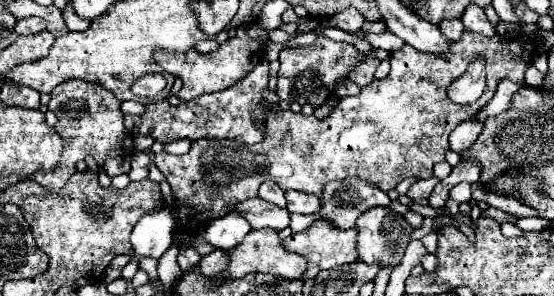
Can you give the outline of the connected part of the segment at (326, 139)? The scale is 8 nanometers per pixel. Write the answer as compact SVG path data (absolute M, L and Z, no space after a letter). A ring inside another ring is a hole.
M465 31L461 41L451 43L447 55L427 55L421 51L415 51L413 47L403 45L399 51L391 53L391 73L381 79L373 81L367 87L361 89L359 95L343 97L335 103L331 115L317 119L315 115L303 115L293 113L291 109L267 109L267 129L265 139L259 145L245 145L235 143L227 139L199 139L193 141L189 153L185 155L169 155L167 151L161 151L155 155L155 165L165 175L167 183L171 185L171 191L177 201L177 223L175 233L187 233L193 235L201 227L205 227L209 221L219 219L233 211L233 207L245 199L257 197L257 189L263 181L277 183L283 191L295 189L305 191L313 195L321 195L323 187L333 179L347 179L347 177L359 177L375 183L381 191L395 189L395 185L401 179L415 177L415 179L427 179L433 175L433 165L439 161L445 161L445 153L449 149L449 135L451 131L477 115L477 111L491 101L491 97L497 91L497 83L507 79L509 69L525 69L533 63L533 39L517 39L513 43L503 43L497 35L495 39L487 39L479 33ZM477 57L485 57L487 61L487 87L483 95L469 105L457 105L447 97L447 87L463 77L463 69Z

